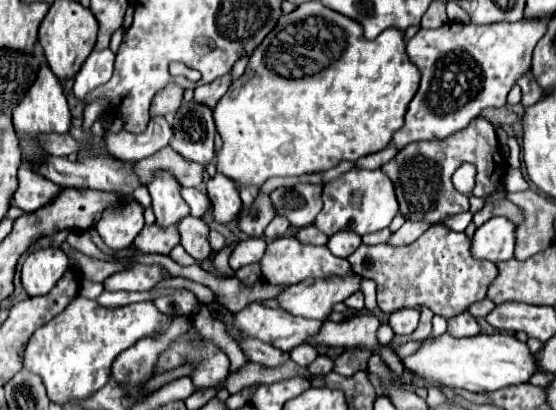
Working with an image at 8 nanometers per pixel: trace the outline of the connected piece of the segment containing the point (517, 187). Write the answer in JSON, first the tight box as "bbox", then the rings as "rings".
{"bbox":[504,169,528,191],"rings":[[[508,169],[508,175],[504,179],[504,187],[506,191],[526,191],[528,189],[528,183],[526,179],[522,177],[522,173],[518,169]]]}

